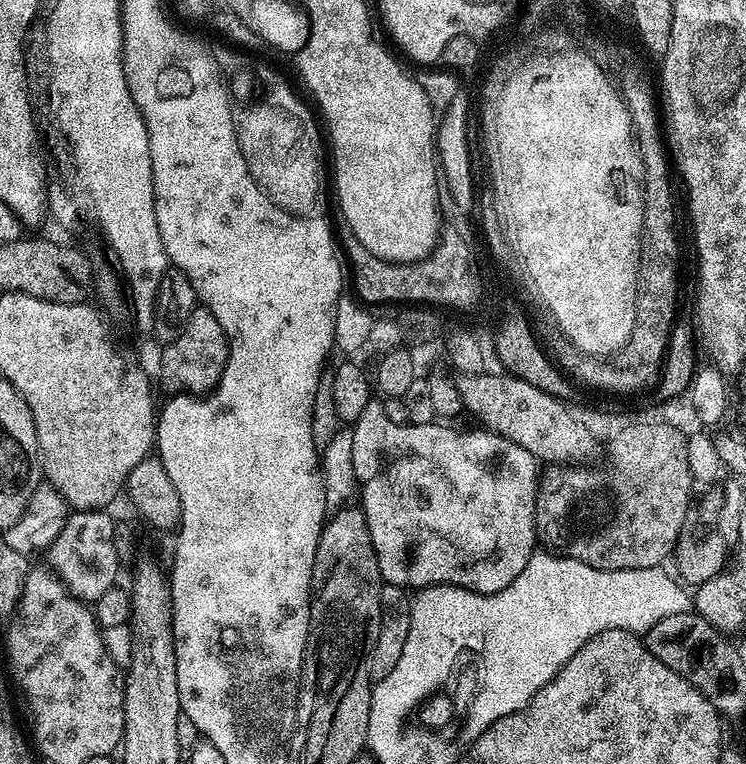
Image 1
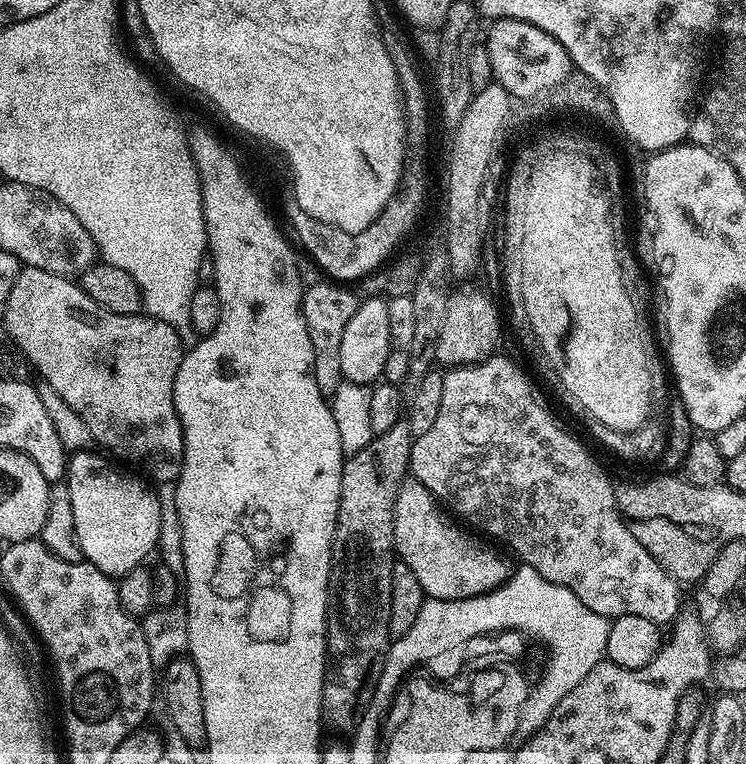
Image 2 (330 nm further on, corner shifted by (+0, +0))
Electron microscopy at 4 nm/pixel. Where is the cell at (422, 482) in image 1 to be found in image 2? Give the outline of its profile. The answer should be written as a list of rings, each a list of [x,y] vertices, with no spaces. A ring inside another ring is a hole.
[[[411,478],[405,479],[398,490],[394,510],[394,552],[399,563],[414,570],[425,597],[433,600],[470,598],[496,588],[508,578],[510,568],[504,565],[503,558],[495,552],[497,549],[487,548],[483,539],[467,534],[472,535],[451,515],[441,511],[436,497],[426,490],[426,486]]]

